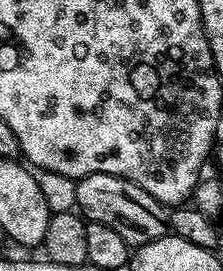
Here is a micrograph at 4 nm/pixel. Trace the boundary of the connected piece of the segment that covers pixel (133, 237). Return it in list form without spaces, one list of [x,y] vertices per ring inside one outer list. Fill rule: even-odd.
[[[90,173],[87,177],[80,177],[75,181],[75,187],[78,212],[88,222],[96,221],[105,227],[113,227],[113,231],[117,231],[128,246],[138,247],[156,241],[158,237],[168,236],[168,206],[162,205],[149,191],[145,191],[145,187],[108,173]]]

